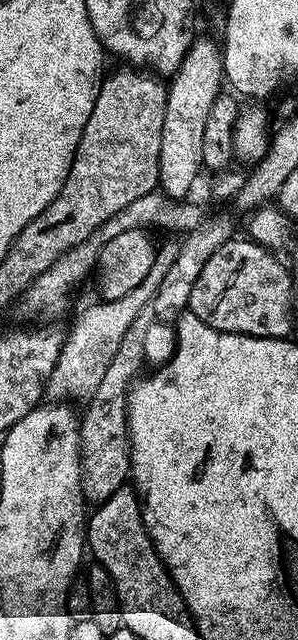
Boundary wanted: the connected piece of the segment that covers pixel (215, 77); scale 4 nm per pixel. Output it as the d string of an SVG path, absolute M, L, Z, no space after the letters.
M203 36L196 38L182 60L181 67L172 74L168 86L158 171L160 190L171 200L186 200L202 172L202 136L205 135L206 120L209 119L213 103L222 94L224 85L223 57L218 42Z

